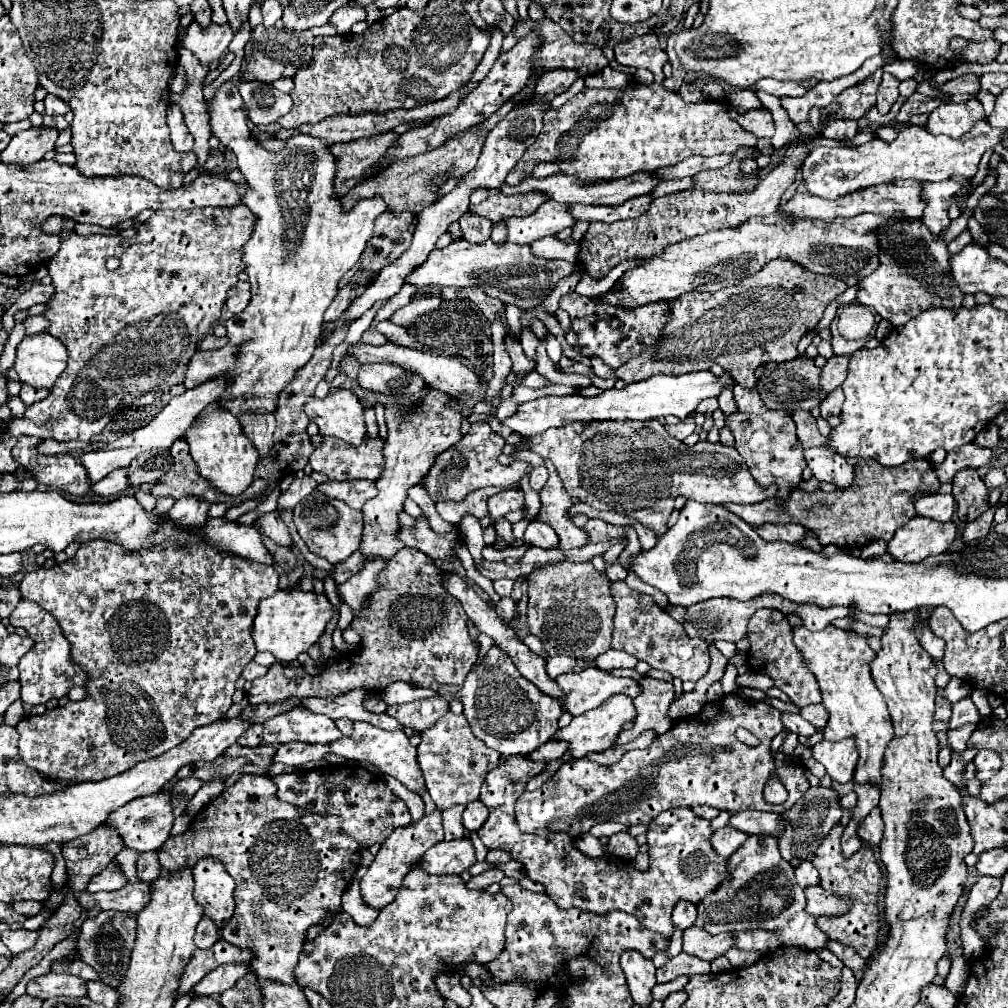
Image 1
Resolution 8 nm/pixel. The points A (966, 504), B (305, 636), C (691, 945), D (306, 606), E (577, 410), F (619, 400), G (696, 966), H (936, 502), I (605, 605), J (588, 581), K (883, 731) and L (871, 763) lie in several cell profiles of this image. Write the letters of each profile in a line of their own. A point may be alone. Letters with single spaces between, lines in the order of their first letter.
A
B D
C
E F
G
H
I J
K L

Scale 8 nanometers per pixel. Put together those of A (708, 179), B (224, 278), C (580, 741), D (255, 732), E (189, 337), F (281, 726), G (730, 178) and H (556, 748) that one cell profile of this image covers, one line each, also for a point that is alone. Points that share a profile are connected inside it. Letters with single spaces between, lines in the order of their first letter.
A G
B E
C
D
F
H

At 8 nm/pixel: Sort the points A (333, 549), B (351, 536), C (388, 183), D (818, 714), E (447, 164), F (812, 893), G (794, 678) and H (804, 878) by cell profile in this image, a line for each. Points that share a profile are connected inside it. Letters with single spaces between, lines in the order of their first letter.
A B
C E
D
F
G
H

